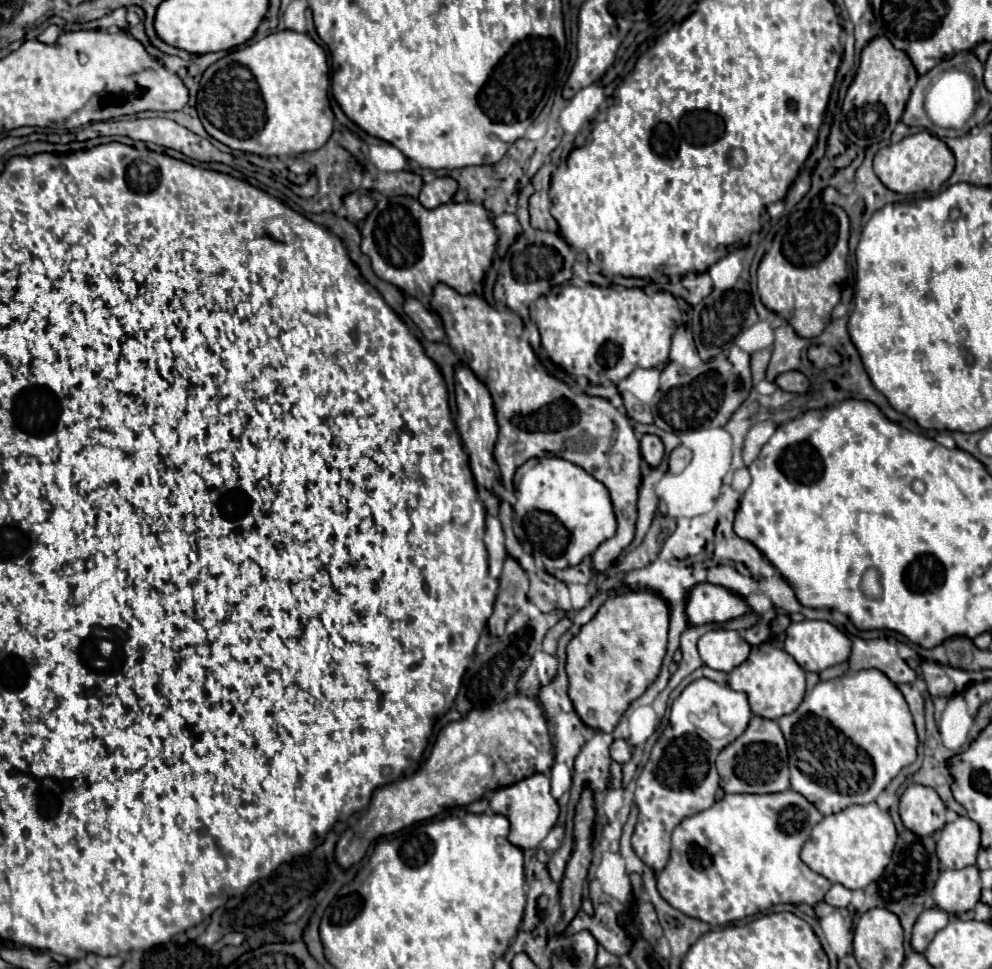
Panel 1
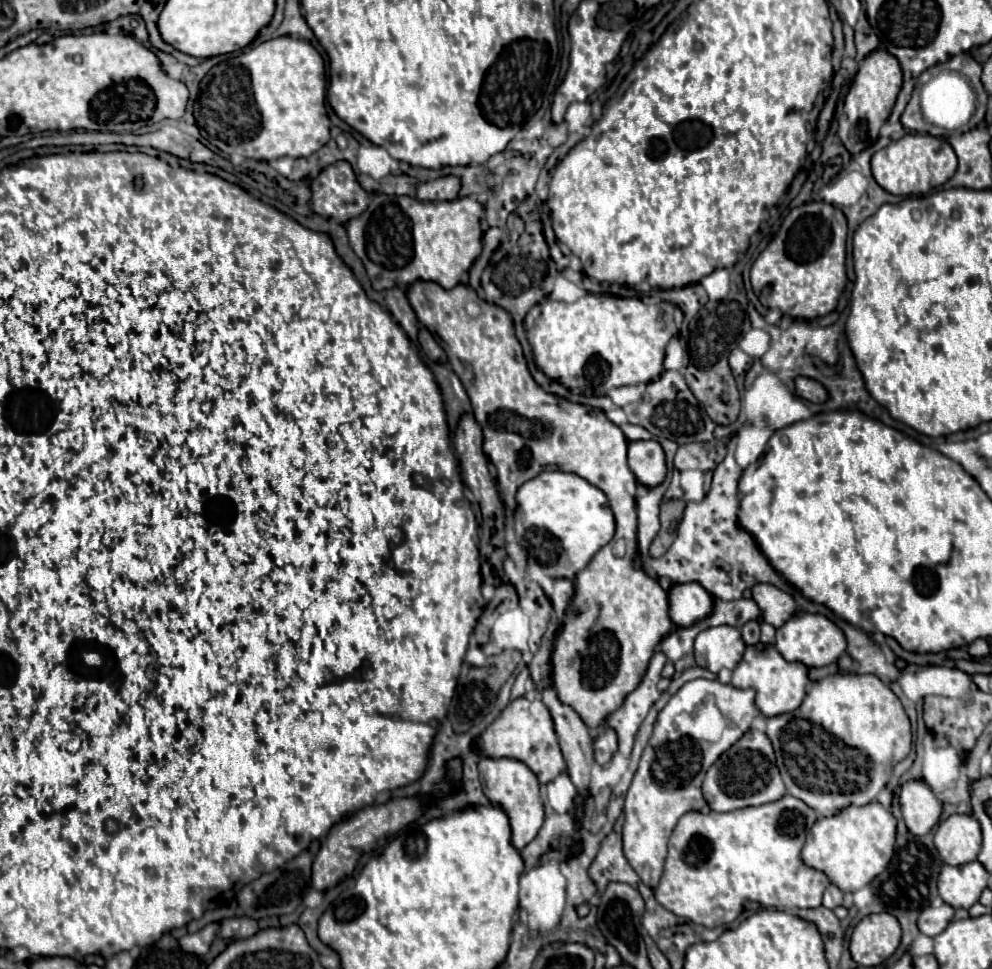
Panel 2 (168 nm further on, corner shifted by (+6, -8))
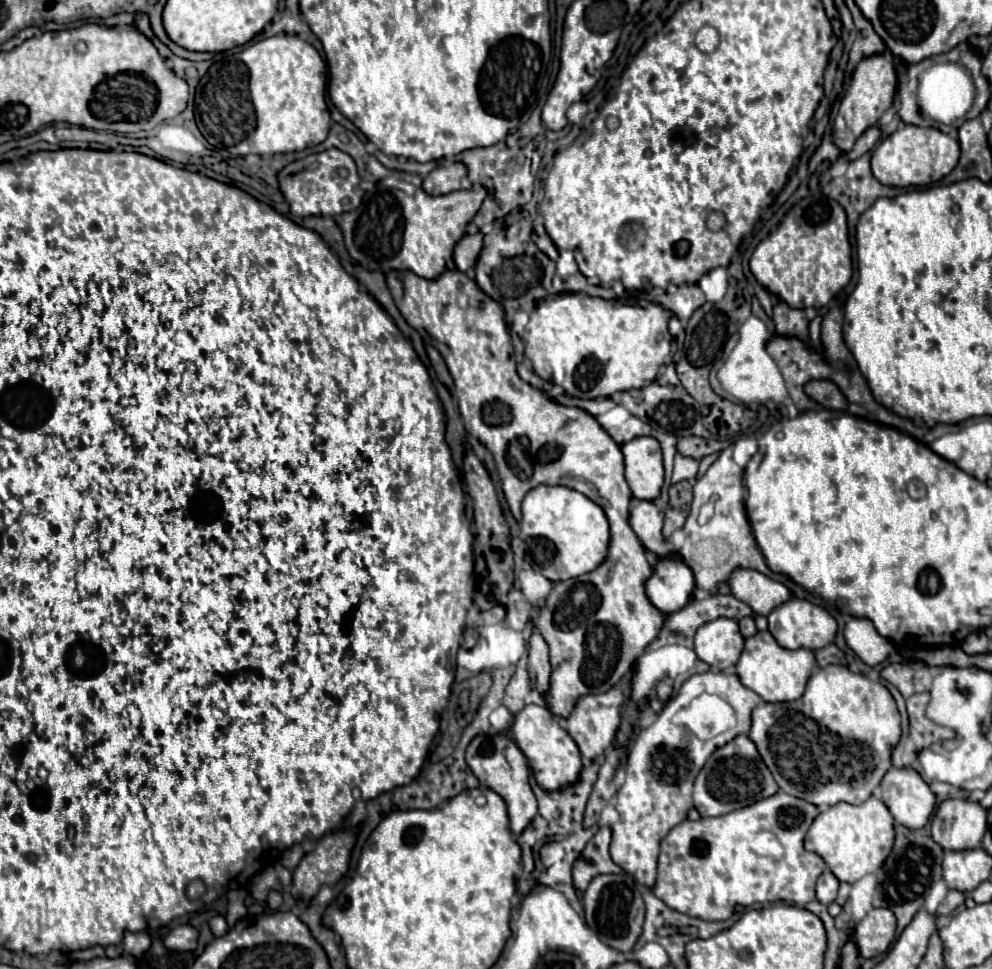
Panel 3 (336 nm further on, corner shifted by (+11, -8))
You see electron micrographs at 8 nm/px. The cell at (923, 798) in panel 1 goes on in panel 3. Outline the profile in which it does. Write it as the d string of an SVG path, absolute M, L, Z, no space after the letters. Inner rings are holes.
M891 767L881 781L881 789L883 801L897 823L907 829L921 829L929 821L935 809L935 793L915 769Z

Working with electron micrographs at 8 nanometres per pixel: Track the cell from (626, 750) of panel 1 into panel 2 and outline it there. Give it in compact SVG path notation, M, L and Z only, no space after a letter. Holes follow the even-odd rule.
M602 729L604 733L600 735L600 739L594 741L594 757L600 765L606 765L612 755L616 753L618 745L616 745L616 733L610 731L610 729Z

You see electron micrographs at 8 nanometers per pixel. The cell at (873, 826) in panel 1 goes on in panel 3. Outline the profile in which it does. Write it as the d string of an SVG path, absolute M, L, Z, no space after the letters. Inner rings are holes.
M869 797L861 805L837 803L819 813L805 837L805 849L823 857L827 867L839 881L855 883L863 875L875 873L893 847L893 815L877 797Z

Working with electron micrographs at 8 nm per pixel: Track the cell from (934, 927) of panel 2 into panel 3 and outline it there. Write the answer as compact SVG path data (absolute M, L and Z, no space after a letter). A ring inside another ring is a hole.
M951 889L949 893L947 893L947 897L943 899L943 907L939 907L939 911L937 913L941 913L941 915L949 915L953 909L957 909L959 905L963 905L965 903L965 893L963 891L957 891L957 889Z

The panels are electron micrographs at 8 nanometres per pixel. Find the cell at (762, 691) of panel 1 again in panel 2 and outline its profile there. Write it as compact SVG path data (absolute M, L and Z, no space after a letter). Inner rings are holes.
M750 645L732 675L732 685L738 689L754 689L756 691L756 707L764 717L776 717L782 713L790 713L800 707L806 687L808 687L808 669L798 663L788 663L772 645Z

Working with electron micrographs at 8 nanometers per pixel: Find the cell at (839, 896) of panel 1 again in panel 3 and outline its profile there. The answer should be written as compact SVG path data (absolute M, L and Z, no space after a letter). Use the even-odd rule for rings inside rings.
M825 869L817 879L817 901L829 905L831 901L835 901L837 891L839 891L839 879Z

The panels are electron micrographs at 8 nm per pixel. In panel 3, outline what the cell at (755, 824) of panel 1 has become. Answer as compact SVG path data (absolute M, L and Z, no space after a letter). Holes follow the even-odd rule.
M779 791L745 809L737 809L721 817L707 817L699 821L687 819L673 827L661 841L659 875L653 893L671 909L705 921L729 919L735 905L749 907L753 903L787 901L791 905L805 907L805 903L815 899L815 881L827 867L817 853L809 853L803 847L805 833L817 815L819 809L815 805Z

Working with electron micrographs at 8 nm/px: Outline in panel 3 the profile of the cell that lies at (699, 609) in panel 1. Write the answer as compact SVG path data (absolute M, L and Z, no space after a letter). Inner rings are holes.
M677 555L657 557L653 571L645 581L649 601L665 615L673 613L673 609L681 609L681 605L693 597L693 587L693 571Z

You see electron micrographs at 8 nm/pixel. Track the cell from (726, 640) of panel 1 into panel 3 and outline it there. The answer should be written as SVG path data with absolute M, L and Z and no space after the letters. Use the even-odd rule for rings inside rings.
M719 617L697 629L695 653L701 661L719 671L731 671L743 651L743 635L735 619Z

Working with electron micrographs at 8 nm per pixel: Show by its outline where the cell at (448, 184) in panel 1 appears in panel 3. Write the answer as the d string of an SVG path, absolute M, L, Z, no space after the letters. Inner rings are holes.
M451 163L447 167L437 167L433 169L425 181L423 181L423 189L429 195L445 195L451 191L461 189L461 179L467 175L467 167L463 163Z

